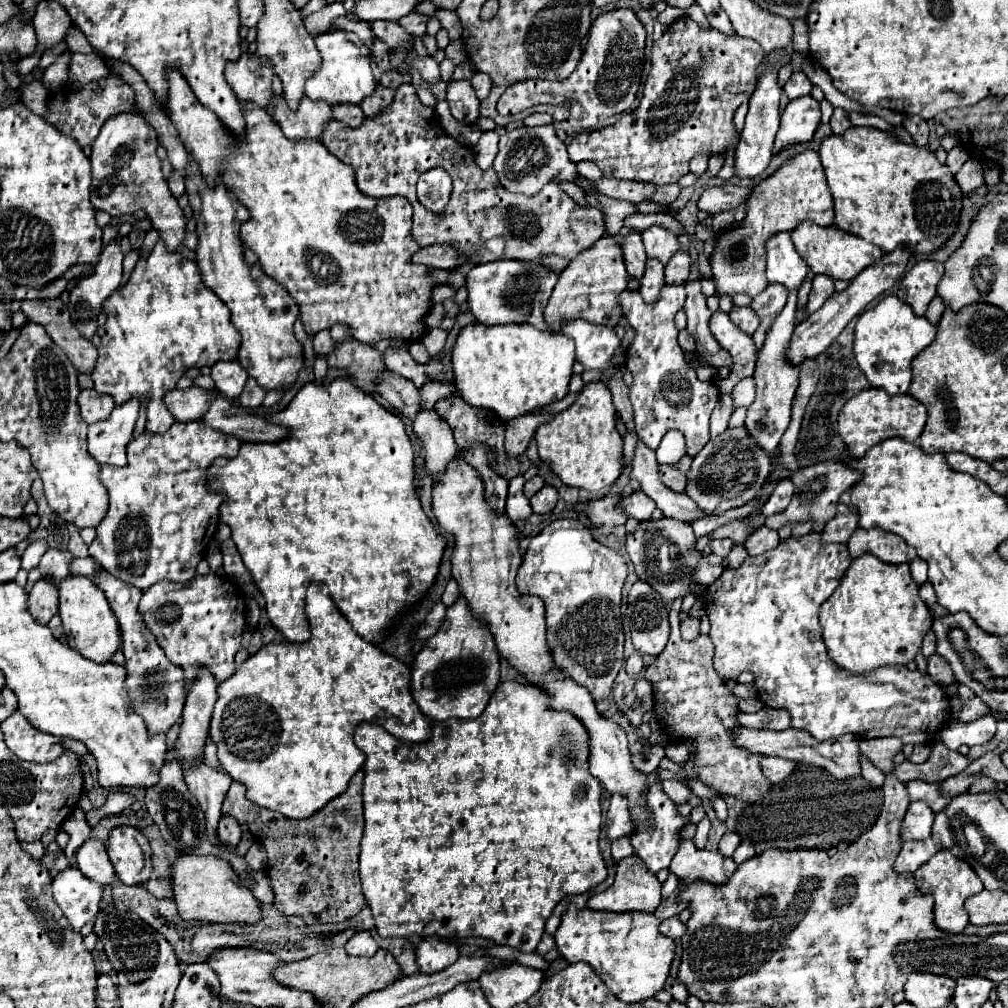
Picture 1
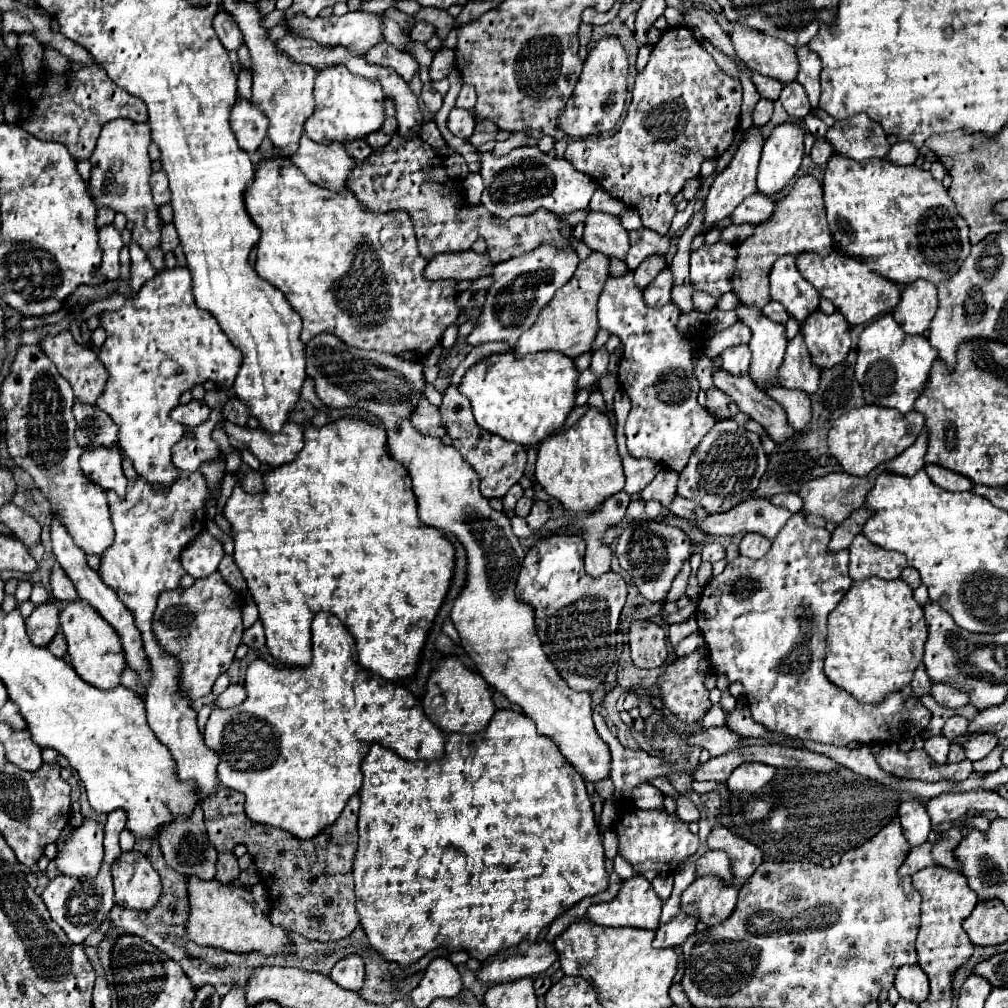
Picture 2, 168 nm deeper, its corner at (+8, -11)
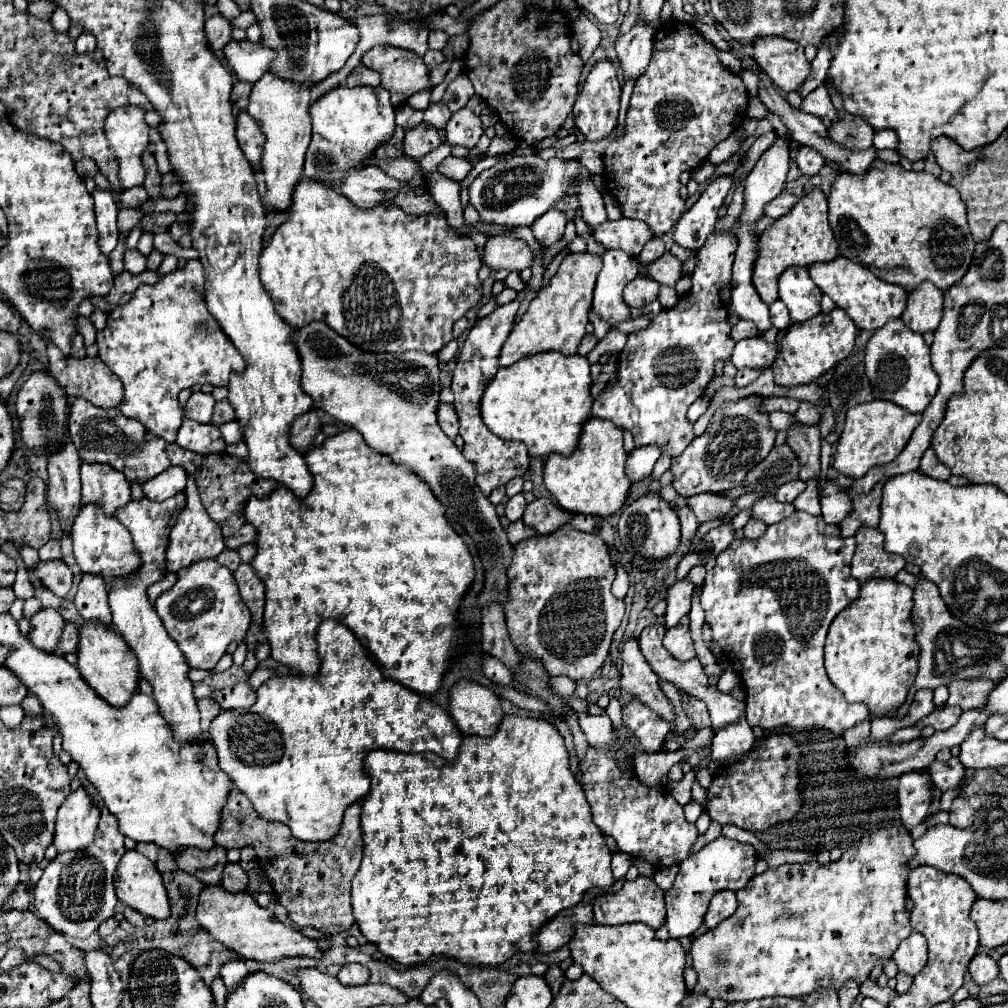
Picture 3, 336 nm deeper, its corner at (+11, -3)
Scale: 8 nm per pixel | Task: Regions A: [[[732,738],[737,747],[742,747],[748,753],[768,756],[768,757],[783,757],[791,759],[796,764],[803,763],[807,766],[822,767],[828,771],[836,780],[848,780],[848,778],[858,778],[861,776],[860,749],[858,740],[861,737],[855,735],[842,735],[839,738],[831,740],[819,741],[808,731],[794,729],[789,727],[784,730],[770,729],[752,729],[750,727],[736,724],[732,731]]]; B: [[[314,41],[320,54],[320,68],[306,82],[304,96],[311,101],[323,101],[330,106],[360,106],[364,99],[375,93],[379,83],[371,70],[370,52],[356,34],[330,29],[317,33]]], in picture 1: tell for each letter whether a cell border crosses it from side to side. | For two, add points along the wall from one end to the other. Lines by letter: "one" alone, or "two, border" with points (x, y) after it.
A: one
B: one

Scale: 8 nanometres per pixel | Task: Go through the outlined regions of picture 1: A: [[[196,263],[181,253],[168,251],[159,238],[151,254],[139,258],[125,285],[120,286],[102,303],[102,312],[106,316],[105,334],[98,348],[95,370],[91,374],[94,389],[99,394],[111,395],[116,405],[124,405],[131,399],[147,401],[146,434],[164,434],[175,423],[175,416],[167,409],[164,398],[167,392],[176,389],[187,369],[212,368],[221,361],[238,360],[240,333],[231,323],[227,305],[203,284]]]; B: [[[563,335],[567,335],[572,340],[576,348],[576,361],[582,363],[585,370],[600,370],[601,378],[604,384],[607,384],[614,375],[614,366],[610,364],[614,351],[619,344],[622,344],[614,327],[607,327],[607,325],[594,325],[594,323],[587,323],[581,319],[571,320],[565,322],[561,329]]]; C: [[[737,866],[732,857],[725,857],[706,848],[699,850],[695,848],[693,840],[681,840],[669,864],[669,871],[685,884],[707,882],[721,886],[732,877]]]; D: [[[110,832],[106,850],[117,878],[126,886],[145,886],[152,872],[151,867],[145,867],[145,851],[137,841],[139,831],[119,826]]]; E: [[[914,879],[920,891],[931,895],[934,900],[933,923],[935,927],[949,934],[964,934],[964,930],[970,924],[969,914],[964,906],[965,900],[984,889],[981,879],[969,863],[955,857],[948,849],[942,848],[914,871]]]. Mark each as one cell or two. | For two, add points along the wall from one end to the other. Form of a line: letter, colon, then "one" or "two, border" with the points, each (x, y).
A: one
B: one
C: one
D: one
E: one

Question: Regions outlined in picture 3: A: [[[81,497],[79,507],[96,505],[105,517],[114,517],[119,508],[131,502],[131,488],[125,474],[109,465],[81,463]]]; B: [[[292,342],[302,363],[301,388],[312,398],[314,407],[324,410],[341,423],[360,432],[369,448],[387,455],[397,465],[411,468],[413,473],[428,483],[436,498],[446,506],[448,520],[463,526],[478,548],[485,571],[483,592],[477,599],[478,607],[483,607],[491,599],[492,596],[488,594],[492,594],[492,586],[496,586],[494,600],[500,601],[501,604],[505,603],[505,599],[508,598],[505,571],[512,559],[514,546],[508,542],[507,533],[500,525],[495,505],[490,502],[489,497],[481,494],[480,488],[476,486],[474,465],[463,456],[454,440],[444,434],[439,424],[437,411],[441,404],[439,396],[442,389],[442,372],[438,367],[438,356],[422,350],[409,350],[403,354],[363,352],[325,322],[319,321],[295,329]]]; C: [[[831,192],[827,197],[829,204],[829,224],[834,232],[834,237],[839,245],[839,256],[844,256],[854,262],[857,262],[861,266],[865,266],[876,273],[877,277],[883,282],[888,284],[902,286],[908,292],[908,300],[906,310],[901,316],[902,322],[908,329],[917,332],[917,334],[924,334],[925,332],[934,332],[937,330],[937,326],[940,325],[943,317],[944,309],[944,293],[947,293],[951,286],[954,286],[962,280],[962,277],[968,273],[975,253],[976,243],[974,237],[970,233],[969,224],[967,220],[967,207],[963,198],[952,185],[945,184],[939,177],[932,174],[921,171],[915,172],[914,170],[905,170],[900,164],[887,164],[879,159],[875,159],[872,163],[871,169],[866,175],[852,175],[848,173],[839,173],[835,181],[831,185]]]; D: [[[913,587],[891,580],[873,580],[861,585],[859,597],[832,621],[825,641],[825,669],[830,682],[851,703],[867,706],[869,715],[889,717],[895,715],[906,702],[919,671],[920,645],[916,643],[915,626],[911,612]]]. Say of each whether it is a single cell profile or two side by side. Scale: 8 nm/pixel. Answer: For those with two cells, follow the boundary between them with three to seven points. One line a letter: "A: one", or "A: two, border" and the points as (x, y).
A: one
B: one
C: two, border (908, 293), (926, 280), (943, 293)
D: one

